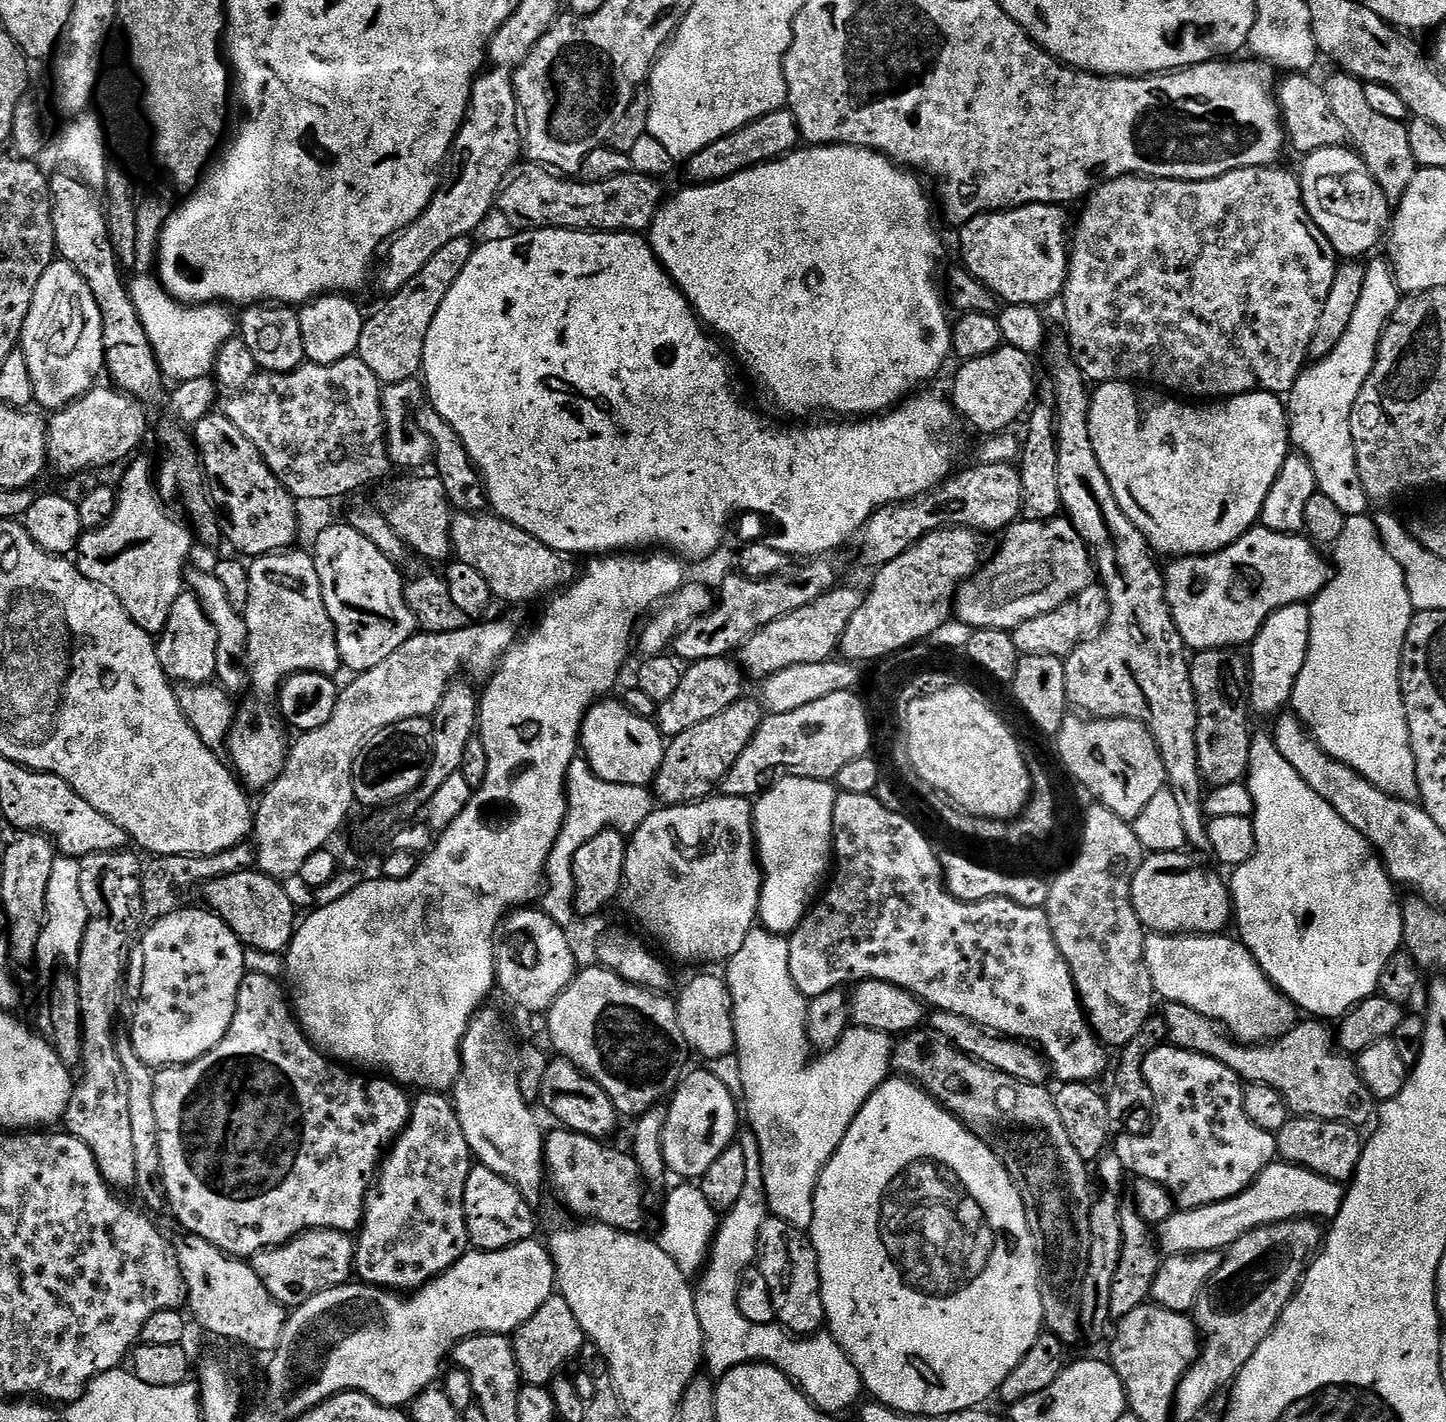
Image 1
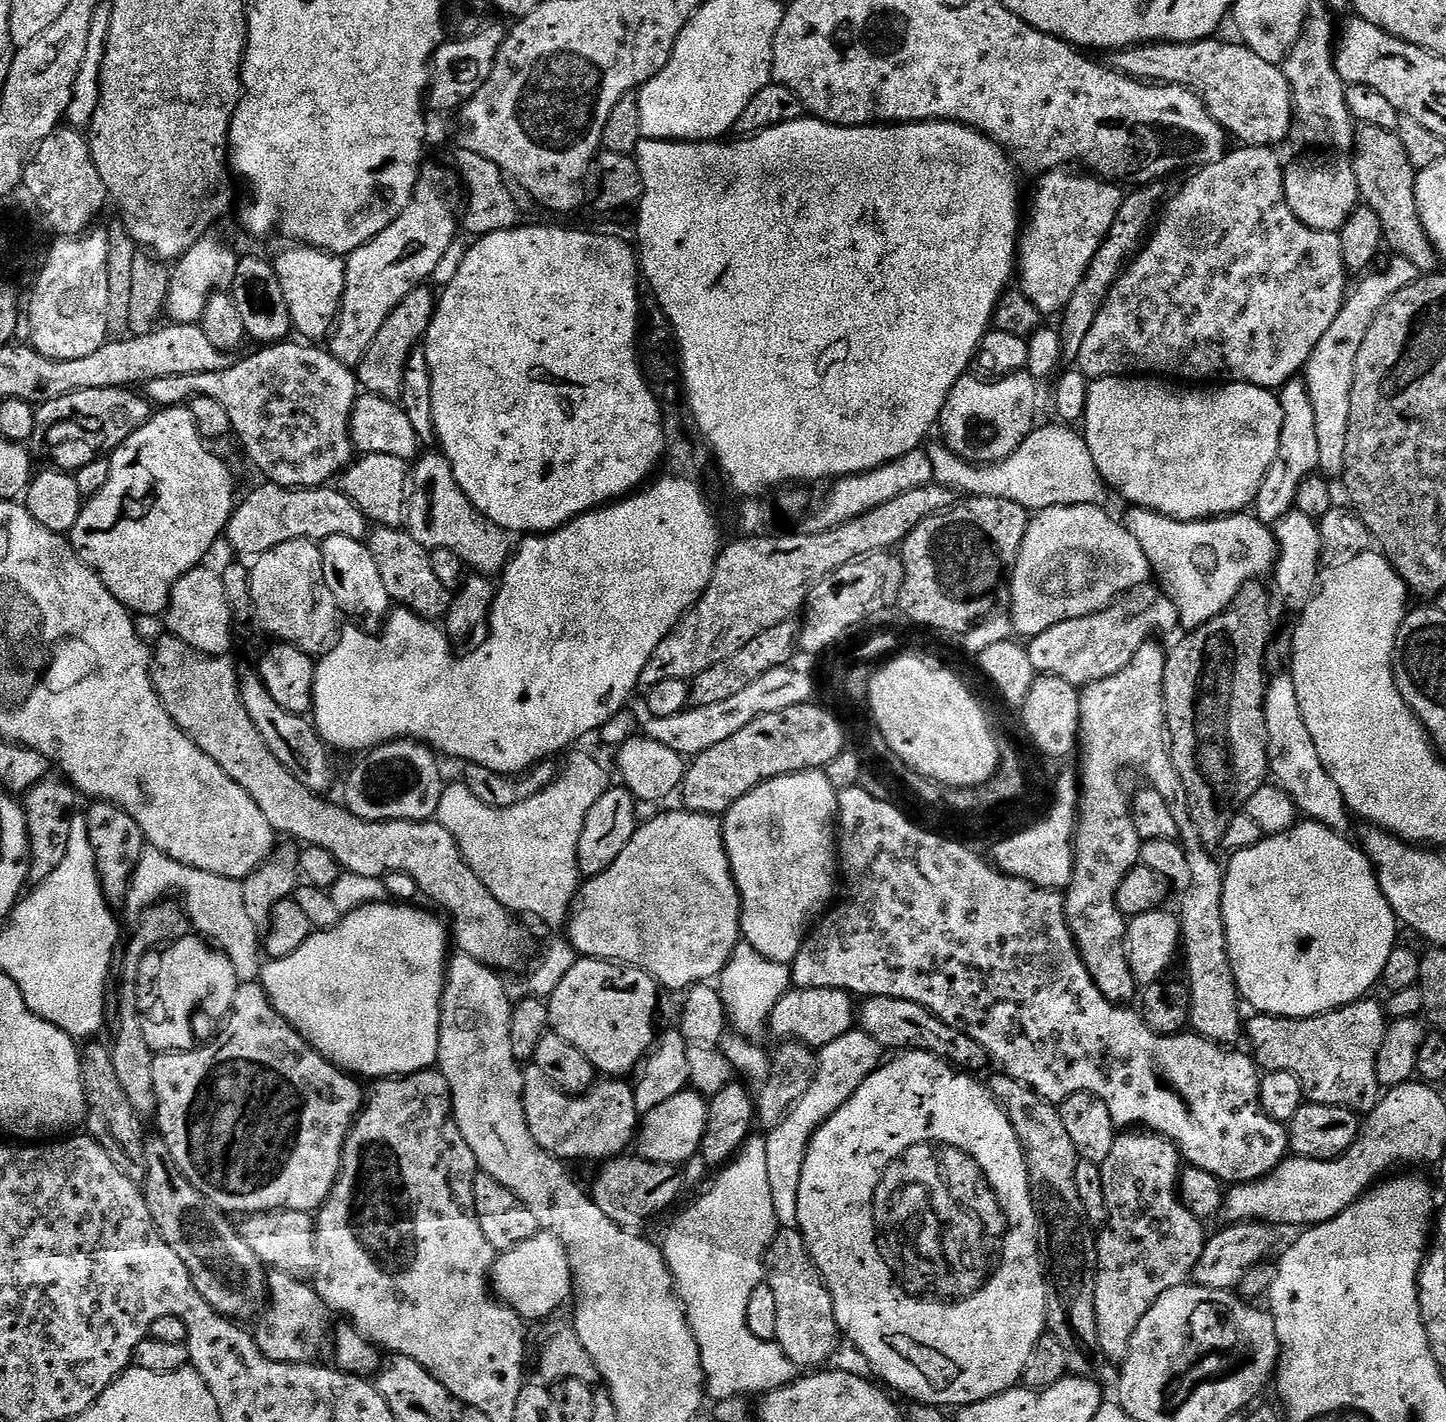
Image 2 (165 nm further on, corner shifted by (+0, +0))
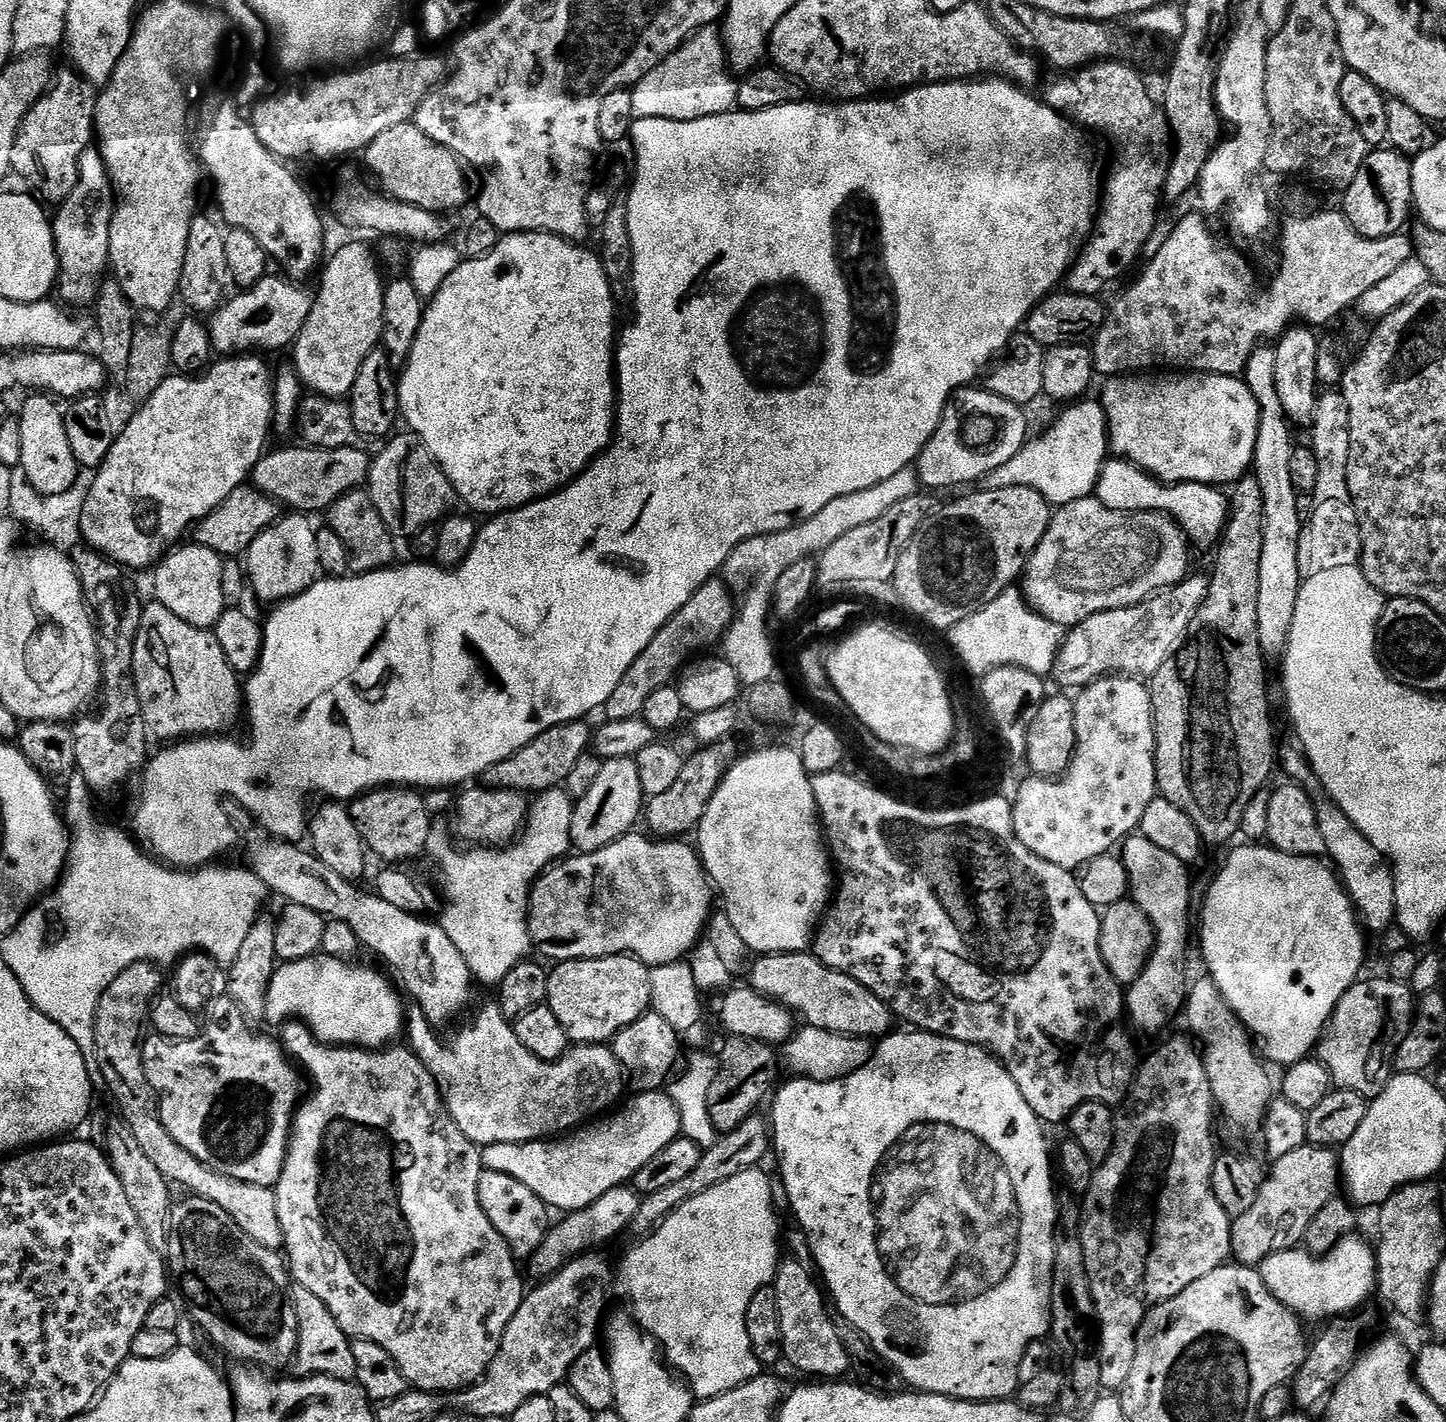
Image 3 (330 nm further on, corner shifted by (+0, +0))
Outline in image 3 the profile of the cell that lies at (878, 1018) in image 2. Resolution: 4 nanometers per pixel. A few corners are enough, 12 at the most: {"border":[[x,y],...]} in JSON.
{"border":[[811,951],[757,955],[747,983],[807,1027],[893,1031],[878,994]]}

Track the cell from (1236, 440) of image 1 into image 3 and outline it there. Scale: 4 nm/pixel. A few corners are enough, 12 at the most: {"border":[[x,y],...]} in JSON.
{"border":[[1129,374],[1098,399],[1111,451],[1162,484],[1249,475],[1241,377]]}

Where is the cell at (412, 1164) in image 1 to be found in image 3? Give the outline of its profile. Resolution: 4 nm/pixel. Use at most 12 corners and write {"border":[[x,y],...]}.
{"border":[[279,1043],[291,1279],[415,1391],[526,1295],[411,1048]]}

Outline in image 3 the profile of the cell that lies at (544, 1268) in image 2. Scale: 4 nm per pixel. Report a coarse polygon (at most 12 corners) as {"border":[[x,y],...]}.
{"border":[[621,1186],[567,1213],[530,1257],[536,1278],[631,1229],[642,1197]]}

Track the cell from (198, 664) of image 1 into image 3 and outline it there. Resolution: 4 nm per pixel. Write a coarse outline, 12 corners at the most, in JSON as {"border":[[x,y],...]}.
{"border":[[195,542],[155,569],[155,599],[212,630],[225,561]]}

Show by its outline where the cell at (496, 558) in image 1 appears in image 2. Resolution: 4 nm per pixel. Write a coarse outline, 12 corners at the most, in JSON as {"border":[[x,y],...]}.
{"border":[[440,450],[411,465],[406,530],[499,577],[509,533],[479,512]]}

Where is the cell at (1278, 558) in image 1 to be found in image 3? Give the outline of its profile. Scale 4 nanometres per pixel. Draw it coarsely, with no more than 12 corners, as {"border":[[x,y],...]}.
{"border":[[1129,460],[1101,467],[1096,499],[1115,512],[1162,512],[1193,545],[1228,525],[1210,484],[1162,484]]}

